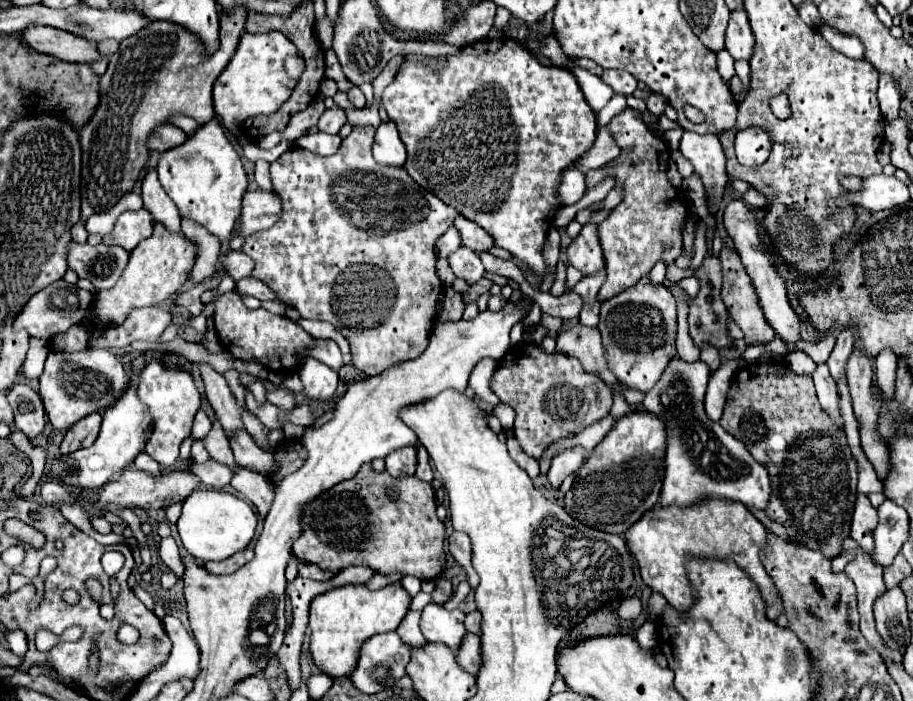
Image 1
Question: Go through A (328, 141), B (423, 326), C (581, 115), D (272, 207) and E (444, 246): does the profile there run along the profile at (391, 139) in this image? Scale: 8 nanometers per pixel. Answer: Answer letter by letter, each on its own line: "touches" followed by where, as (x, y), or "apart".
A: apart
B: touches (375, 159)
C: touches (401, 140)
D: apart
E: apart

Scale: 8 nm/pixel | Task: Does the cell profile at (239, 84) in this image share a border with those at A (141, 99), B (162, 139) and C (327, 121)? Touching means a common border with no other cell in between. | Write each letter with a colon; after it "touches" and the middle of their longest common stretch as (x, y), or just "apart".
A: touches (221, 72)
B: apart
C: apart

